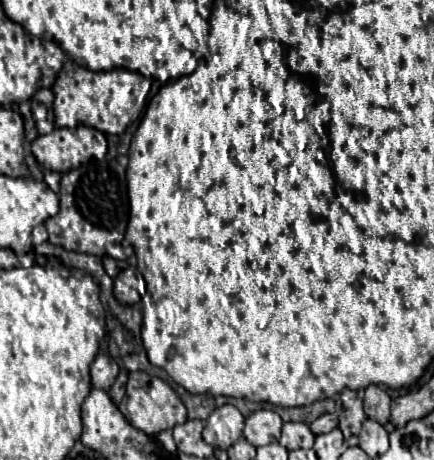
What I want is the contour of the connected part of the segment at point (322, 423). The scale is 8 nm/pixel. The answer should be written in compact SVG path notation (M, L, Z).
M322 414L320 418L316 418L312 424L310 424L310 430L314 434L324 434L324 432L330 432L338 426L338 416L336 414Z

